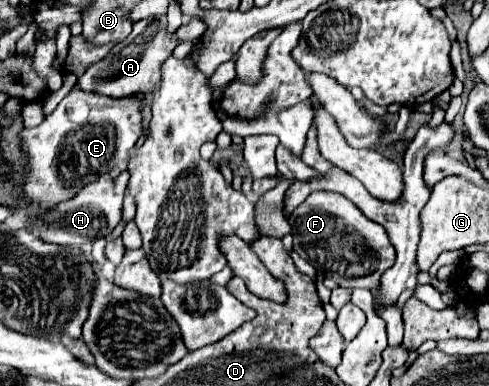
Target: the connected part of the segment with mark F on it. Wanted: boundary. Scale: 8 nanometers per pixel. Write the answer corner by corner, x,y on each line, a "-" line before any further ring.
311,193
299,207
295,207
287,221
293,229
291,235
297,237
293,239
293,249
317,269
317,275
333,279
339,287
365,287
375,291
383,271
395,263
395,251
385,229
369,221
357,205
339,193

